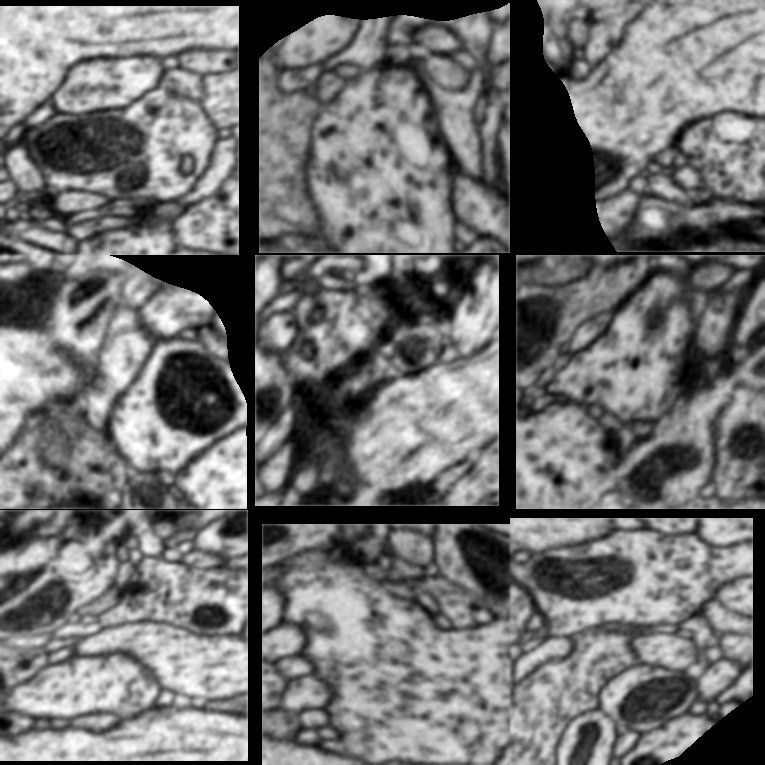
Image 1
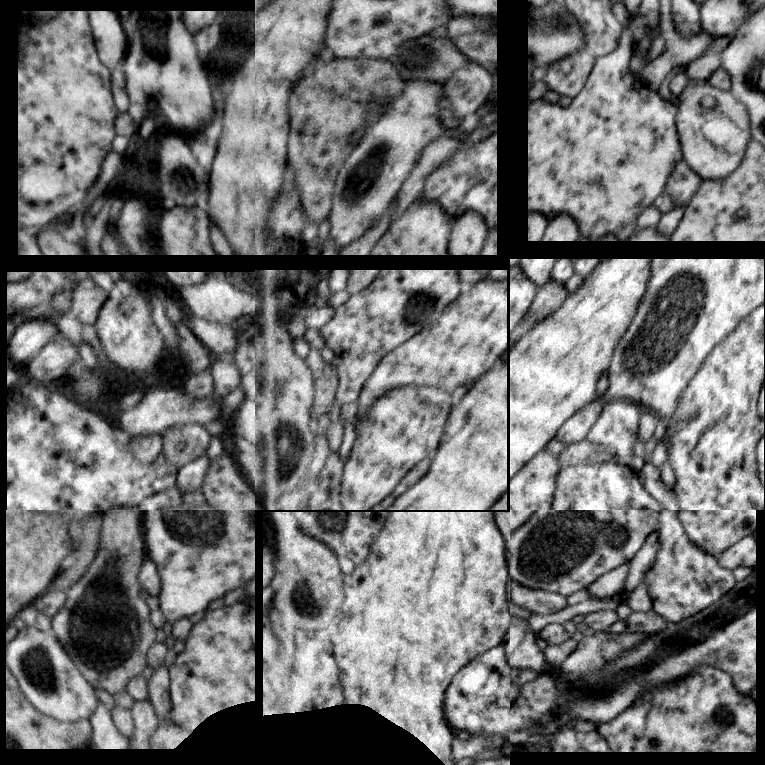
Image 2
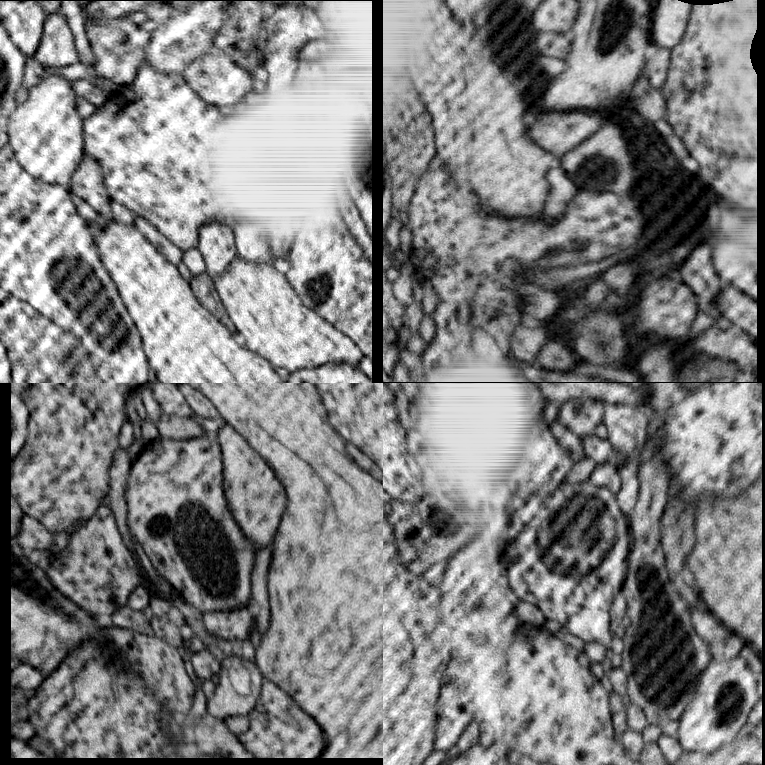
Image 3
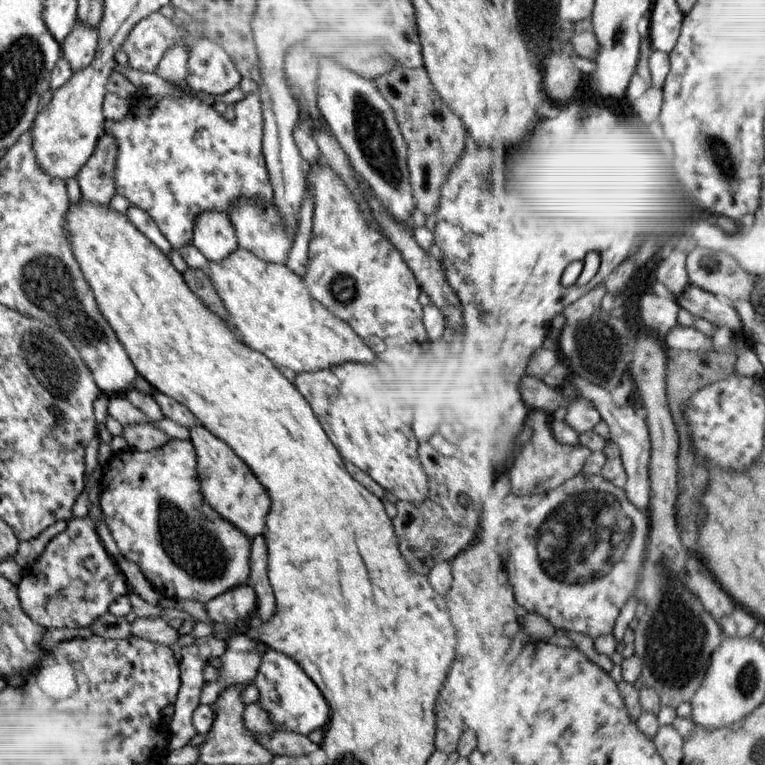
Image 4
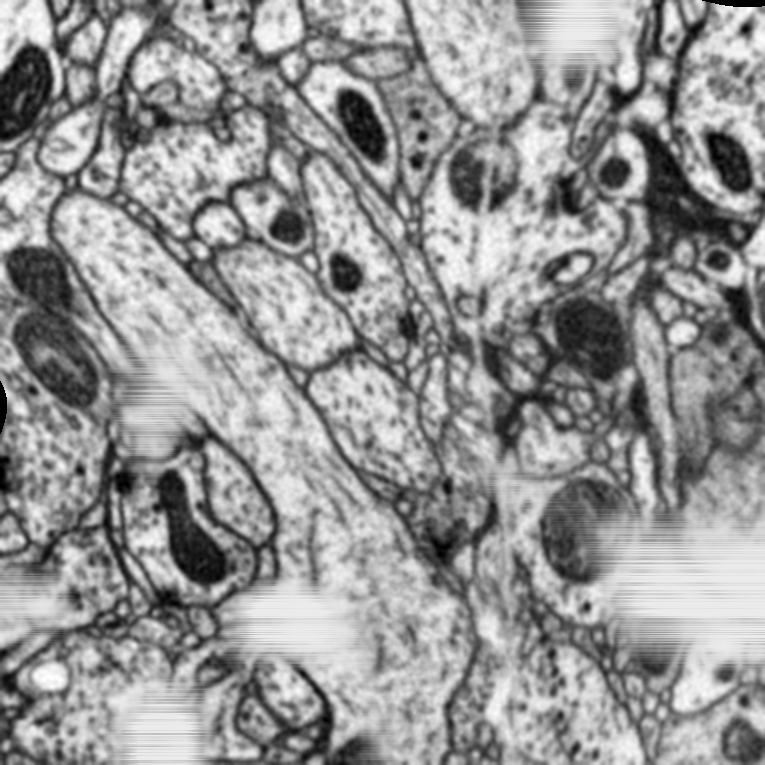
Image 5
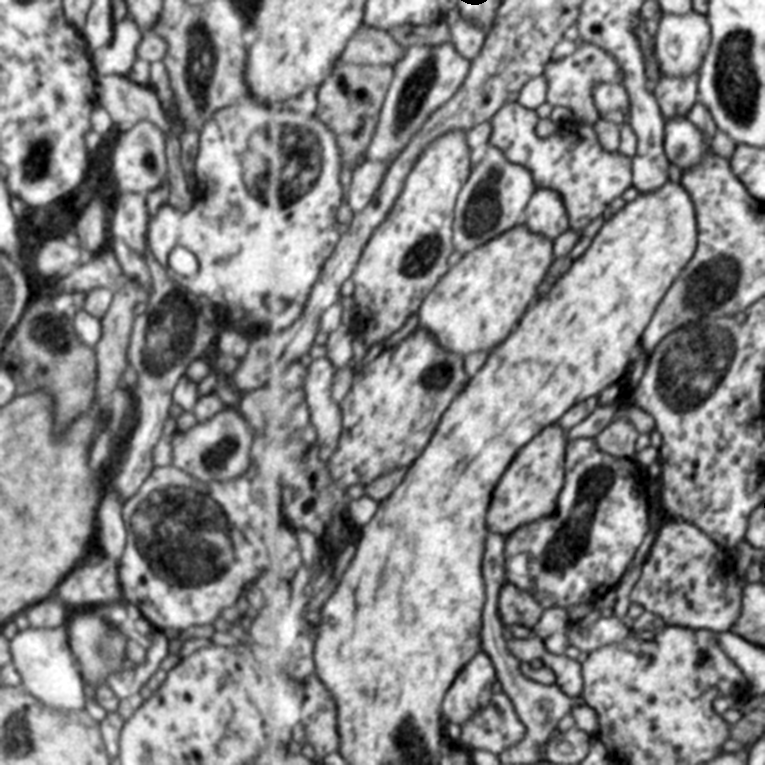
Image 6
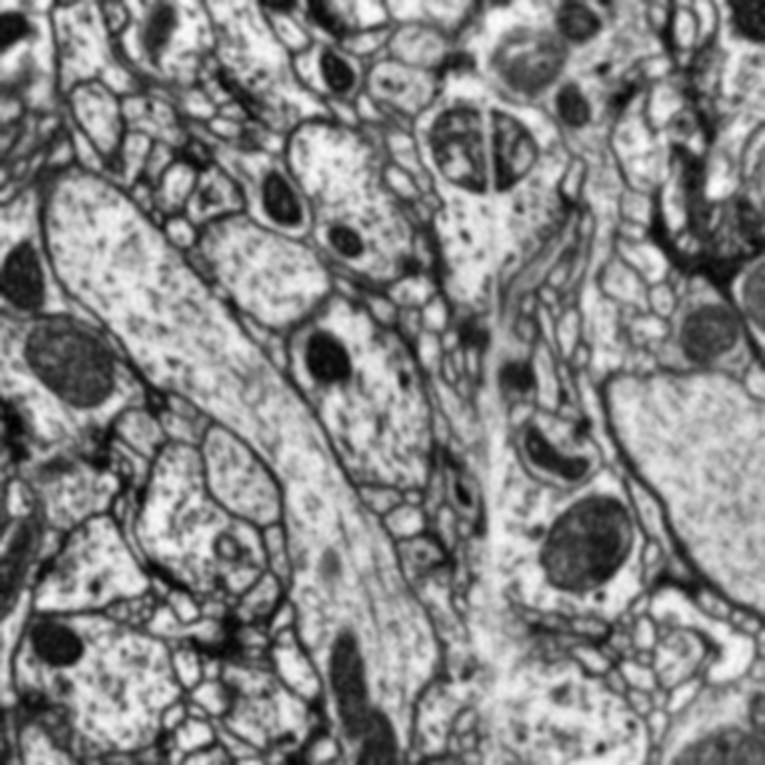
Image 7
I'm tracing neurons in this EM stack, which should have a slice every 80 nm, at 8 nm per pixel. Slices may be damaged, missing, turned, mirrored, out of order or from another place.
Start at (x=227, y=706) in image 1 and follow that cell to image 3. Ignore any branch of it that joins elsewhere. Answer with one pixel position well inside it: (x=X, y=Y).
(x=202, y=286)

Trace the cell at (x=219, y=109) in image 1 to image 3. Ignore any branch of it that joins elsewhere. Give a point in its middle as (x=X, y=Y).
(x=167, y=392)

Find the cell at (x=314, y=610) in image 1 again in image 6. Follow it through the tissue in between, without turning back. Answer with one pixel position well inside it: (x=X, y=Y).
(x=573, y=163)

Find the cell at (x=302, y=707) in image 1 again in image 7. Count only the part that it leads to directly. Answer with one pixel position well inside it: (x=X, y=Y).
(x=216, y=196)

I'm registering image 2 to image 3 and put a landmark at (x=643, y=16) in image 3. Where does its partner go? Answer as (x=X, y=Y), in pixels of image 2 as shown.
(x=132, y=30)

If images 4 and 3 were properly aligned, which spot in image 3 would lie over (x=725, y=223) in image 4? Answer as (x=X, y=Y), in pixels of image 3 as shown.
(x=746, y=214)

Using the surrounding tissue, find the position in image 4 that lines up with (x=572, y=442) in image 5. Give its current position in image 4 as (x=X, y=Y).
(x=570, y=451)

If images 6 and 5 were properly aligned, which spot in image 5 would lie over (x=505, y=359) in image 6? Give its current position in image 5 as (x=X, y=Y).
(x=264, y=369)

